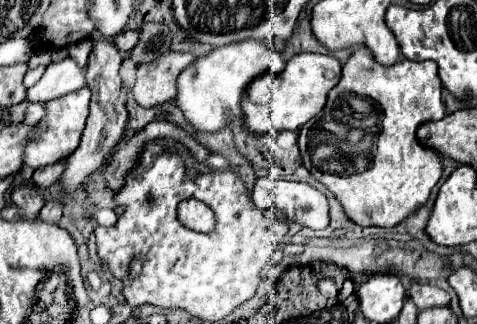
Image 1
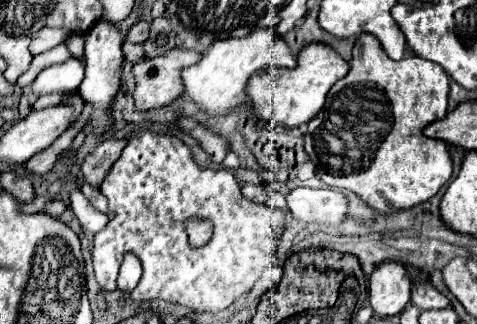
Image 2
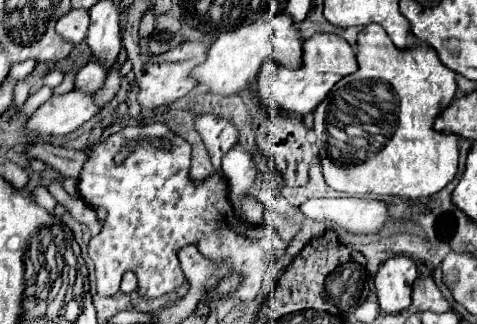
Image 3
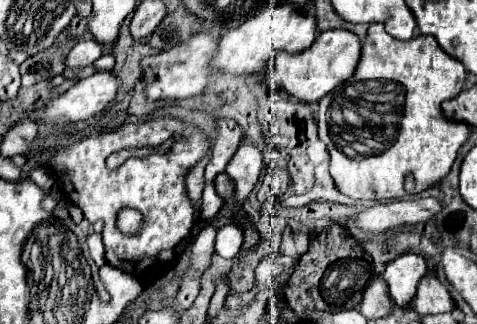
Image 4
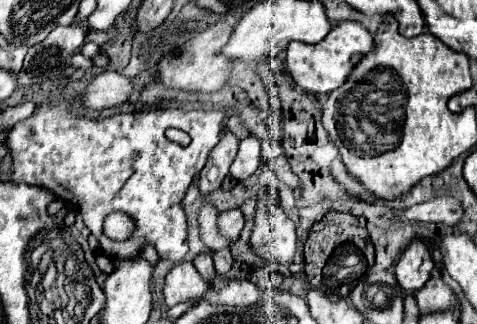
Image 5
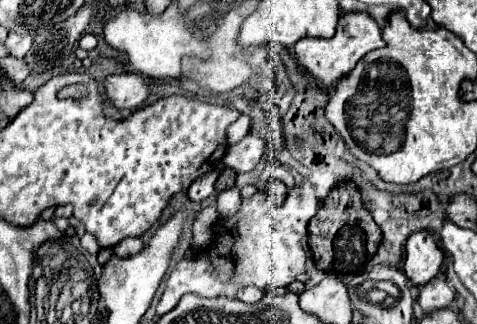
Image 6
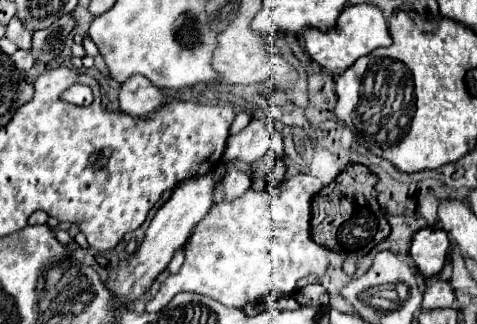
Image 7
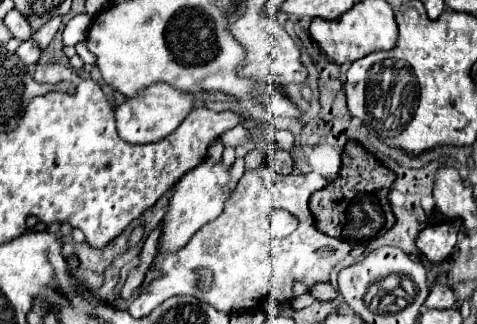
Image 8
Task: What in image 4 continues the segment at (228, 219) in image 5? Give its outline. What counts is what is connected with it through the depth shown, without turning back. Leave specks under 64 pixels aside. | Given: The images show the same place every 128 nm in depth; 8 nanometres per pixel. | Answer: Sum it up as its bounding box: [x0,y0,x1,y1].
[214,224,242,258]

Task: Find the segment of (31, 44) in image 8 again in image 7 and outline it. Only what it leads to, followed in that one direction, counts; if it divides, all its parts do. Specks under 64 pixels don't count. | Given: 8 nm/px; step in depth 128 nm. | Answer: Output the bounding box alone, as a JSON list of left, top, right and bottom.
[12,50,34,70]

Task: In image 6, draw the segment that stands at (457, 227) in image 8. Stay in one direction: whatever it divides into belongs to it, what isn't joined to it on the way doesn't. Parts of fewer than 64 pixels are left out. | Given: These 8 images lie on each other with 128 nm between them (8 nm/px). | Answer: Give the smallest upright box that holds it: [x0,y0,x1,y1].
[404,230,444,286]

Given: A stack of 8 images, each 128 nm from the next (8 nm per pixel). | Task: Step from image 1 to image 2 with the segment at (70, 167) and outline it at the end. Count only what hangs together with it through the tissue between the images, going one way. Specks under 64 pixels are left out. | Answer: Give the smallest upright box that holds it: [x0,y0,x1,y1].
[78,20,124,134]

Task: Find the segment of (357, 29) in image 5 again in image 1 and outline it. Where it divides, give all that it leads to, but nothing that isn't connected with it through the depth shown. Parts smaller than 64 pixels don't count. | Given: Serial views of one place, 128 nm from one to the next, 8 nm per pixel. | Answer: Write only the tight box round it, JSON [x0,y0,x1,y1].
[242,54,342,134]

